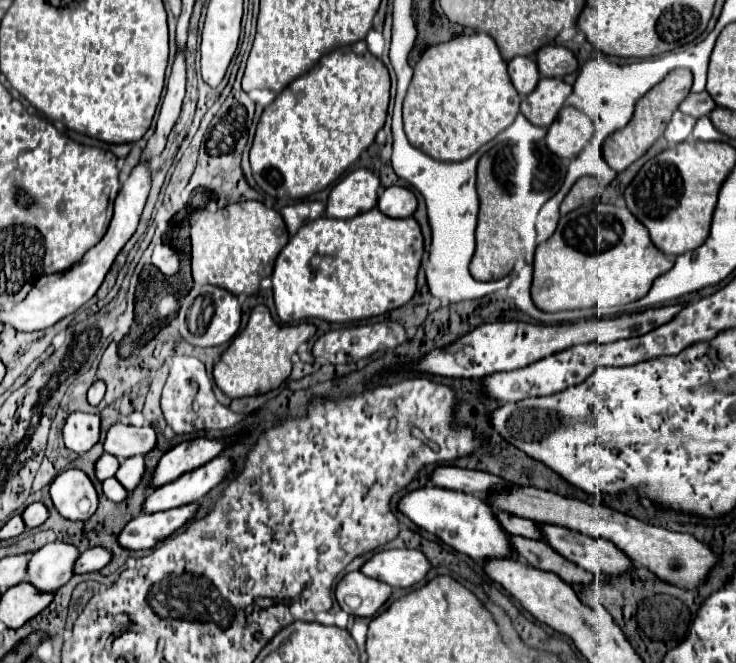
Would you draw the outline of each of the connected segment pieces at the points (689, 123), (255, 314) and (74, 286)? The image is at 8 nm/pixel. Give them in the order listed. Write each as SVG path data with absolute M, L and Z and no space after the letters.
M675 112L673 114L673 118L671 118L671 122L669 122L669 126L665 128L665 140L667 140L667 144L669 146L675 146L675 144L679 144L679 142L685 142L689 136L691 136L691 132L693 132L693 126L695 126L695 118L693 116L687 116L687 114L683 114L683 112Z
M255 306L245 330L233 338L221 360L213 368L213 380L229 398L243 398L275 390L291 374L291 356L297 346L315 334L313 324L283 326L277 324L267 306Z
M139 162L131 176L127 178L127 182L123 184L121 192L115 198L115 212L113 212L113 220L109 224L107 234L103 236L103 240L93 246L73 268L69 268L67 272L59 272L59 274L51 274L51 276L41 276L35 286L31 288L31 292L27 294L27 298L19 304L15 304L11 310L7 310L7 326L19 330L19 332L35 332L35 330L43 330L53 326L55 322L59 322L61 318L73 314L77 308L81 308L101 286L105 274L109 272L115 256L119 254L119 250L125 246L125 242L133 236L139 216L143 212L147 194L151 188L151 172L149 172L149 164L147 162Z

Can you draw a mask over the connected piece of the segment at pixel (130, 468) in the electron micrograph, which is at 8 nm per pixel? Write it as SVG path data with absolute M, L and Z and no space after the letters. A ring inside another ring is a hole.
M131 456L121 462L115 478L129 490L133 492L145 476L145 458L143 456Z

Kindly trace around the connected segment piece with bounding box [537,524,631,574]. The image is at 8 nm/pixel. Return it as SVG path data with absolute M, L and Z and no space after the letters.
M537 524L543 542L547 542L563 558L571 560L583 570L603 570L605 574L623 574L631 568L631 560L611 540L589 538L581 532L563 526Z

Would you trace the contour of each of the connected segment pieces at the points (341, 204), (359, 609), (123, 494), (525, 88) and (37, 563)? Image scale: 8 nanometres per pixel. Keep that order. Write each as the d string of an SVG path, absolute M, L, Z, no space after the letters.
M365 168L349 172L339 180L327 200L325 216L329 218L353 218L371 210L377 204L379 178Z
M349 572L335 588L337 602L345 612L354 617L373 616L391 596L391 586L361 572Z
M109 478L103 482L103 494L113 502L123 502L129 496L129 492L115 478Z
M517 56L507 64L507 68L509 68L509 78L511 78L515 90L521 96L531 94L531 90L539 82L539 70L537 70L535 60L529 56Z
M61 540L45 544L29 560L27 582L31 582L43 592L59 590L75 574L77 558L79 548L75 548L73 544L63 544Z

